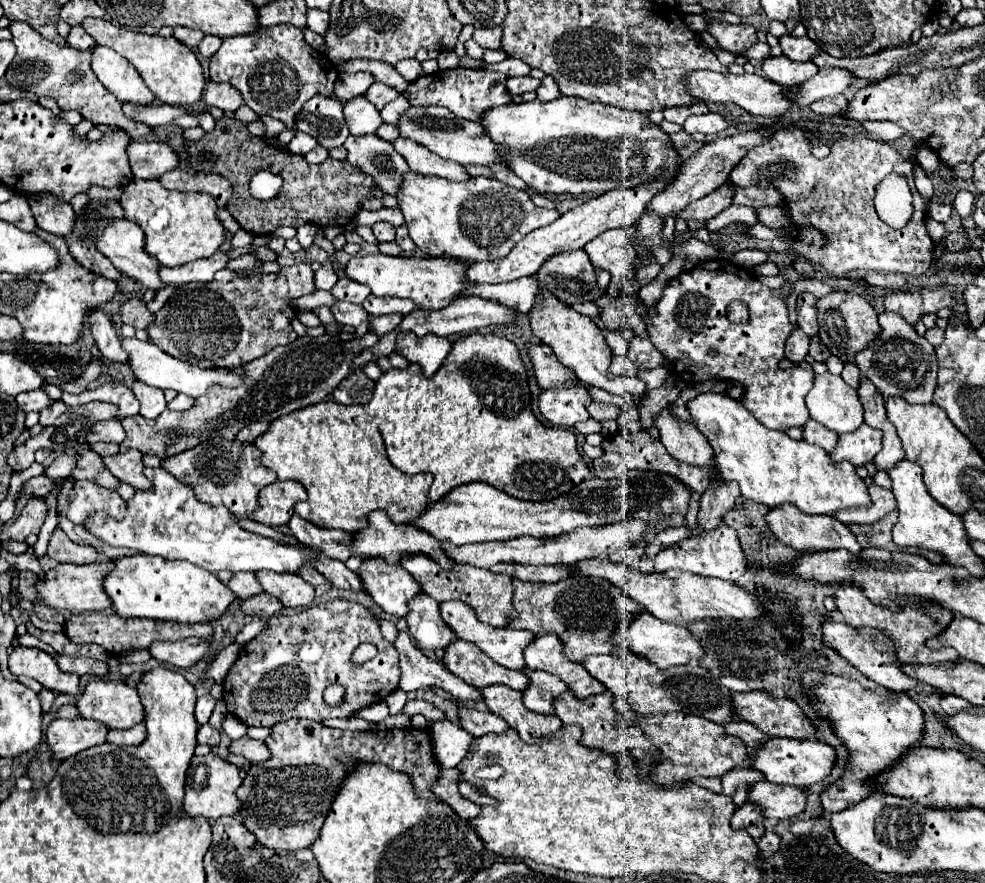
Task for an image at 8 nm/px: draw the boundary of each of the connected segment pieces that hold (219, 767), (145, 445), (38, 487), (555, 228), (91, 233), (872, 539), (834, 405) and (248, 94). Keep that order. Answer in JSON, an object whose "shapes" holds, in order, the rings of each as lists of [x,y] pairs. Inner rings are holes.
{"shapes":[[[[206,754],[206,756],[194,756],[190,762],[190,768],[186,772],[186,796],[184,796],[184,812],[190,818],[198,818],[204,816],[208,822],[218,820],[220,816],[234,816],[240,812],[242,802],[236,796],[236,790],[240,788],[242,778],[240,778],[240,770],[230,764],[224,762],[220,756],[216,754]]],[[[330,334],[312,338],[296,338],[288,346],[274,348],[262,358],[256,358],[244,366],[248,368],[248,382],[240,388],[210,388],[204,396],[200,396],[194,406],[186,412],[164,410],[158,418],[148,420],[140,414],[122,418],[122,426],[126,430],[126,440],[120,444],[120,452],[136,448],[146,454],[154,454],[158,458],[168,458],[186,448],[194,448],[212,436],[222,436],[226,440],[234,440],[236,434],[250,422],[272,422],[284,414],[296,412],[310,404],[322,402],[332,390],[348,376],[348,364],[352,364],[356,352],[376,344],[376,334],[364,334],[352,340],[338,340]]],[[[40,474],[40,476],[34,476],[32,480],[28,480],[28,482],[24,484],[22,492],[44,498],[44,496],[48,496],[48,494],[56,488],[58,480],[62,480],[62,478],[50,478],[50,476],[46,476],[46,474]]],[[[664,182],[664,184],[648,184],[648,186],[640,186],[640,188],[618,188],[618,190],[606,192],[602,196],[598,196],[598,198],[590,198],[584,204],[564,212],[552,224],[548,224],[548,226],[524,236],[524,240],[520,240],[520,244],[516,244],[506,258],[494,260],[494,262],[472,264],[470,270],[468,270],[468,278],[472,282],[498,284],[498,282],[518,280],[522,276],[534,276],[538,272],[538,268],[546,260],[550,260],[552,256],[556,256],[560,252],[584,248],[584,244],[594,240],[596,236],[600,236],[600,232],[606,232],[606,230],[612,230],[612,228],[632,226],[636,222],[636,218],[640,216],[640,212],[644,210],[644,204],[654,196],[654,192],[662,192],[662,188],[666,184],[668,182]]],[[[114,198],[112,200],[88,200],[84,212],[78,214],[76,220],[74,220],[72,234],[64,236],[64,240],[66,240],[72,256],[76,256],[76,260],[80,260],[80,264],[84,264],[84,268],[88,268],[88,270],[92,270],[92,272],[96,272],[100,276],[106,276],[110,280],[116,280],[120,284],[122,292],[130,292],[134,288],[134,280],[130,276],[124,276],[120,270],[116,270],[112,266],[112,262],[102,252],[98,252],[98,248],[96,248],[98,234],[102,234],[102,230],[108,224],[112,224],[112,220],[118,220],[118,218],[124,218],[124,208],[122,208],[122,204],[118,200],[114,200]]],[[[892,510],[890,514],[886,514],[882,520],[874,522],[874,524],[866,524],[866,526],[850,526],[850,530],[854,532],[858,544],[862,548],[884,548],[890,552],[896,552],[896,544],[892,542],[892,526],[898,520],[898,512]]],[[[830,372],[816,376],[814,388],[806,396],[806,406],[812,420],[824,424],[836,434],[854,432],[864,422],[864,410],[856,390]]],[[[276,24],[268,28],[260,28],[258,34],[248,36],[232,36],[224,38],[220,50],[210,58],[210,78],[216,82],[230,82],[242,92],[244,104],[250,106],[256,114],[270,114],[286,124],[288,130],[294,130],[296,114],[302,106],[314,96],[332,96],[334,84],[338,80],[336,66],[318,50],[314,50],[306,40],[300,28],[292,24]]]]}

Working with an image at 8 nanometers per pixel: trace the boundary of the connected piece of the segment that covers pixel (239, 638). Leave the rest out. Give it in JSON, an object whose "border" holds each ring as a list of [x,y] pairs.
{"border":[[[264,620],[253,621],[244,626],[236,636],[235,642],[241,645],[241,647],[245,646],[245,644],[255,638],[266,627],[267,623]]]}

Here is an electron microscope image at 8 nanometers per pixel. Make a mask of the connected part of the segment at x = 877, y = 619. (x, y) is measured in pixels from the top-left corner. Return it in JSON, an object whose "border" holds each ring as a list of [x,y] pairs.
{"border":[[[840,586],[836,590],[836,606],[842,612],[844,620],[848,626],[860,628],[860,626],[872,626],[872,628],[882,628],[886,636],[892,638],[896,646],[896,654],[904,664],[930,664],[930,666],[944,666],[944,664],[954,664],[960,656],[952,648],[942,648],[942,650],[930,650],[926,646],[926,640],[936,638],[940,632],[948,628],[948,624],[954,620],[952,610],[936,604],[934,600],[928,600],[924,596],[894,596],[894,604],[898,610],[890,610],[882,604],[874,604],[872,600],[866,598],[864,590],[858,586]]]}

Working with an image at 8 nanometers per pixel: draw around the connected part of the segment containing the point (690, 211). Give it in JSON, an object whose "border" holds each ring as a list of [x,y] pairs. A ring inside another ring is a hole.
{"border":[[[726,182],[724,186],[720,186],[716,192],[692,202],[690,206],[686,206],[684,210],[680,210],[676,214],[676,218],[682,218],[686,222],[706,222],[708,218],[716,216],[718,212],[722,212],[724,208],[728,208],[732,202],[732,186]]]}

